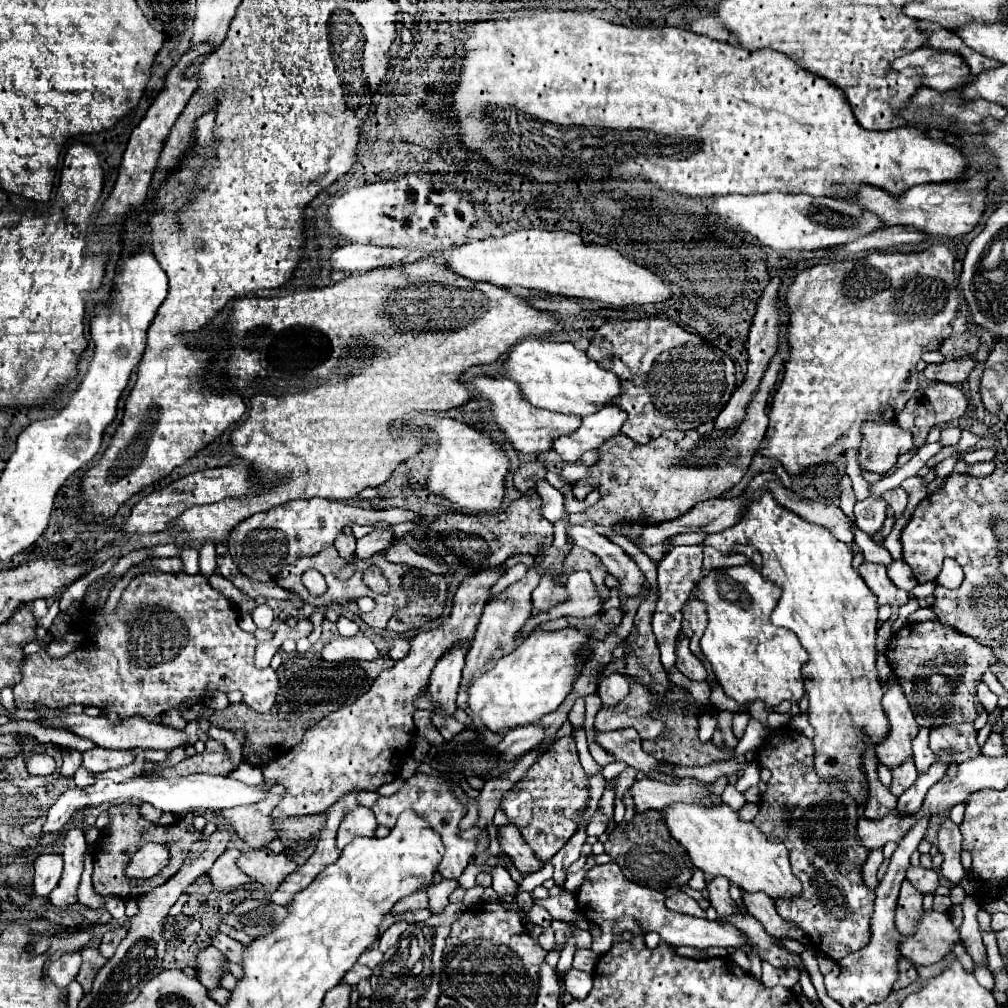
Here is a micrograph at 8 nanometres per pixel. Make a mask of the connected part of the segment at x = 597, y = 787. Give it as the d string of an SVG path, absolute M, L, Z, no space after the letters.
M592 775L590 777L590 809L584 815L586 817L586 823L590 823L590 819L592 819L594 811L596 811L596 805L600 801L602 793L604 793L604 785L606 785L606 781L604 781L602 775Z

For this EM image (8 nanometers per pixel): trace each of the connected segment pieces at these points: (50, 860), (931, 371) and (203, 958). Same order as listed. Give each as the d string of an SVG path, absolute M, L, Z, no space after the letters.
M56 853L38 855L34 863L34 895L46 897L52 893L62 875L62 857Z
M962 357L962 359L954 359L954 361L944 361L940 365L928 365L924 369L924 377L928 381L940 381L940 383L948 383L948 385L958 385L958 383L964 383L968 379L974 365L976 365L974 357Z
M206 947L198 957L198 979L204 983L206 989L216 989L220 987L222 973L228 971L228 959L216 949L216 947Z

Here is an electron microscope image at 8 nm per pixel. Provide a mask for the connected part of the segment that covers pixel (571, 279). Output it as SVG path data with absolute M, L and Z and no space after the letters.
M516 231L504 237L468 241L442 251L448 267L470 281L490 281L502 287L526 287L552 295L602 301L616 307L662 303L672 297L670 287L650 269L628 261L610 247L584 243L570 231Z

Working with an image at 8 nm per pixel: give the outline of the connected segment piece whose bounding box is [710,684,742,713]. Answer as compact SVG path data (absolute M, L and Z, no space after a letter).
M716 684L711 689L710 700L712 705L719 711L728 710L732 713L738 713L742 710L740 704L730 699L722 689L721 685Z

